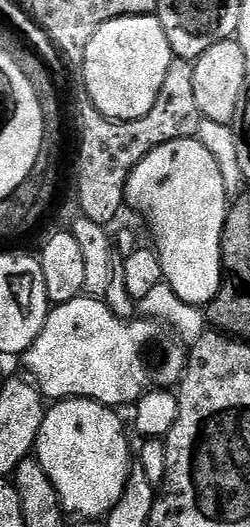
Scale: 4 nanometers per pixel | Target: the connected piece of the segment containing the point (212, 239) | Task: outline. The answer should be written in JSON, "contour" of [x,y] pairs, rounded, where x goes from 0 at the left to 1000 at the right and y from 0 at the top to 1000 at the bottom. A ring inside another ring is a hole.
{"contour":[[[780,260],[768,264],[668,268],[668,275],[636,275],[620,283],[604,283],[604,290],[588,290],[588,298],[572,298],[572,306],[556,306],[556,313],[540,313],[540,321],[508,343],[500,381],[512,398],[552,400],[552,404],[580,414],[580,423],[596,429],[600,442],[612,444],[604,467],[612,474],[628,478],[636,503],[652,503],[656,537],[664,537],[724,569],[748,571],[748,579],[780,579],[784,583],[816,584],[876,556],[884,531],[892,528],[884,510],[884,452],[892,450],[892,435],[900,433],[908,372],[900,368],[900,353],[892,351],[892,328],[876,328],[876,313],[860,307],[860,298],[844,298],[844,288],[836,288]]]}

